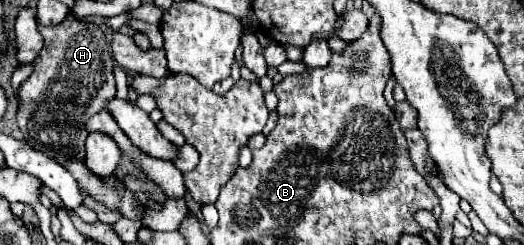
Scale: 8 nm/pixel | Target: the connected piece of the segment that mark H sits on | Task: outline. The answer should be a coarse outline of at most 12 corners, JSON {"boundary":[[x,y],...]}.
{"boundary":[[96,22],[44,28],[18,126],[84,158],[84,122],[116,96]]}

